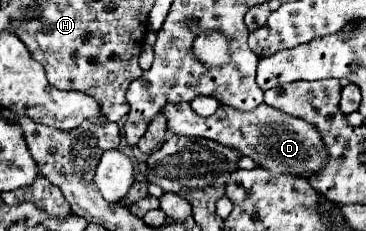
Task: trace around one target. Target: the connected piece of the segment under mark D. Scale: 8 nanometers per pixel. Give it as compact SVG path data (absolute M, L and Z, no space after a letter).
M182 102L182 104L168 104L164 108L164 114L168 116L168 130L172 130L174 134L198 136L224 144L232 150L238 150L242 156L252 158L258 166L264 166L272 174L310 178L316 172L324 170L324 164L328 162L328 152L314 124L308 124L306 120L274 110L264 102L252 112L240 112L228 106L218 106L218 110L210 118L198 116L186 102Z

